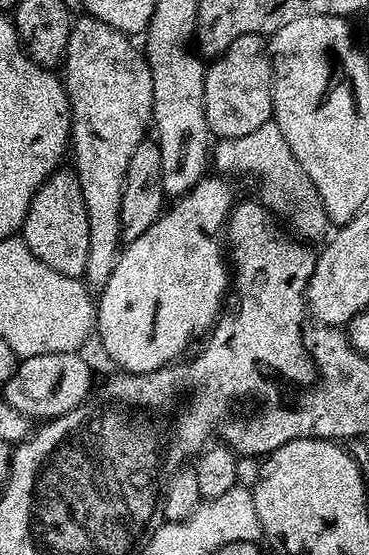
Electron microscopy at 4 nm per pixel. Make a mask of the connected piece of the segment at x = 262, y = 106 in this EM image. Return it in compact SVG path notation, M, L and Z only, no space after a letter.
M244 35L239 41L231 41L231 45L223 54L216 56L205 68L205 112L207 113L207 125L210 136L217 139L230 139L231 137L243 137L259 129L259 125L270 122L273 119L273 60L269 57L269 49L266 40L260 35Z

